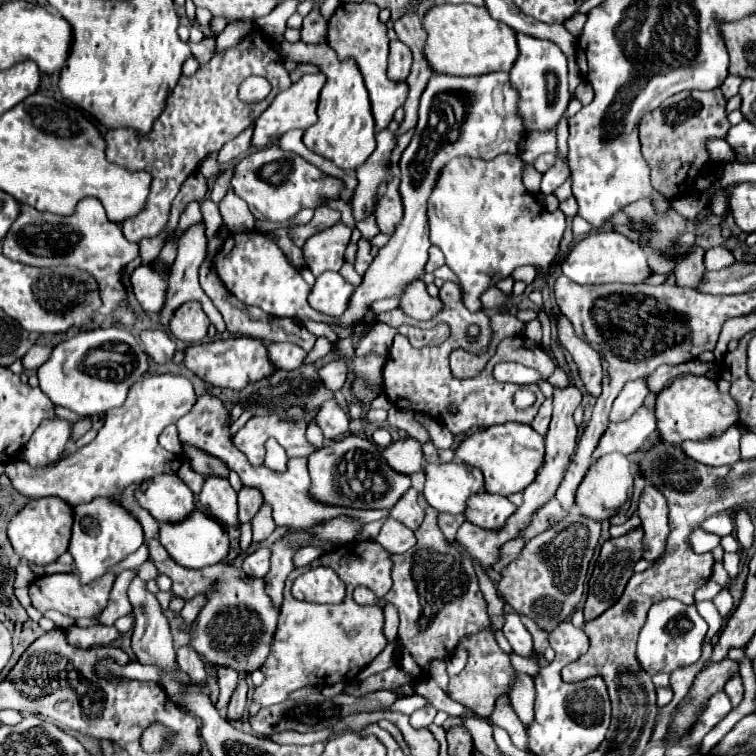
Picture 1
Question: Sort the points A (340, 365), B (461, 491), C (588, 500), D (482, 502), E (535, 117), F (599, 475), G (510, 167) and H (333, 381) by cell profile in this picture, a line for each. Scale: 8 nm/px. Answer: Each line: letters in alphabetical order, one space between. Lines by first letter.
A H
B
C F
D
E
G

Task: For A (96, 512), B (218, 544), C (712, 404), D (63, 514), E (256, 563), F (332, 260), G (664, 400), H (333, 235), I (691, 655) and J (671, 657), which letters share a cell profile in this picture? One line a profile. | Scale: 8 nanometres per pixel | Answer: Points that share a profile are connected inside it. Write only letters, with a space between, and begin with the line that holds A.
A
B
C G
D
E
F H
I J

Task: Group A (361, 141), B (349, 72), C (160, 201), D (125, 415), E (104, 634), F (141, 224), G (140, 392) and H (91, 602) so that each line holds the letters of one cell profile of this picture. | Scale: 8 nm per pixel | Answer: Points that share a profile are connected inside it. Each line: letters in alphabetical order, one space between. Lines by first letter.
A B
C F
D G
E
H

